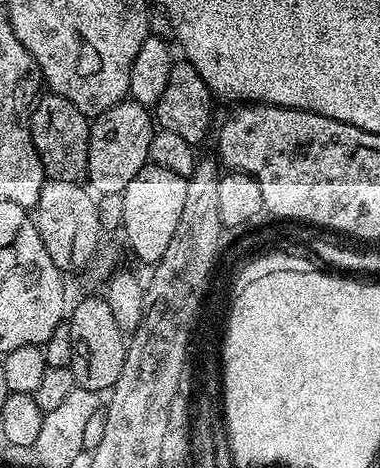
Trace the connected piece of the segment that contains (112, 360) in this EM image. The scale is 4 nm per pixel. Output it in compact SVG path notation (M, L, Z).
M104 296L85 297L77 306L72 306L67 317L71 331L71 363L75 385L89 389L95 394L112 389L120 372L123 371L127 333L120 329Z

